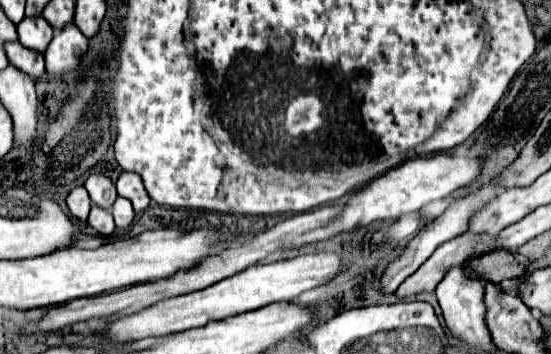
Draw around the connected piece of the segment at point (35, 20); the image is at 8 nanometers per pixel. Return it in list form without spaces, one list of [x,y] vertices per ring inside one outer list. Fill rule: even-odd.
[[[24,17],[24,21],[20,21],[20,25],[16,27],[18,27],[18,41],[24,47],[36,49],[40,53],[44,53],[44,49],[54,37],[54,31],[48,25],[48,21],[44,21],[44,17]]]

